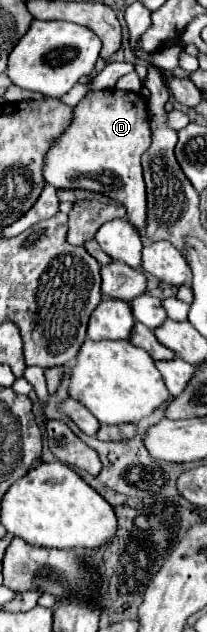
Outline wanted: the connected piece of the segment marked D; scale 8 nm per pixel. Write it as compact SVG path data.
M100 90L84 96L84 100L76 106L76 118L72 126L56 140L56 146L48 152L44 178L56 190L60 188L90 188L92 192L104 194L126 208L128 220L142 232L146 222L146 188L142 178L140 156L152 144L152 130L148 118L148 102L140 92L122 92L122 90Z

